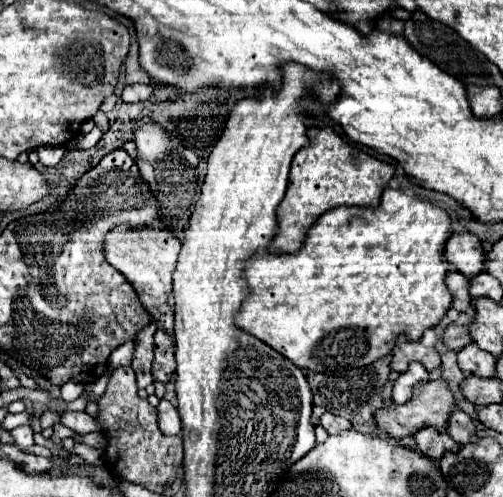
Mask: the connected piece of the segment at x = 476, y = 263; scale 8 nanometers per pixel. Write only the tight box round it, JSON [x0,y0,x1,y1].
[444,232,486,278]

